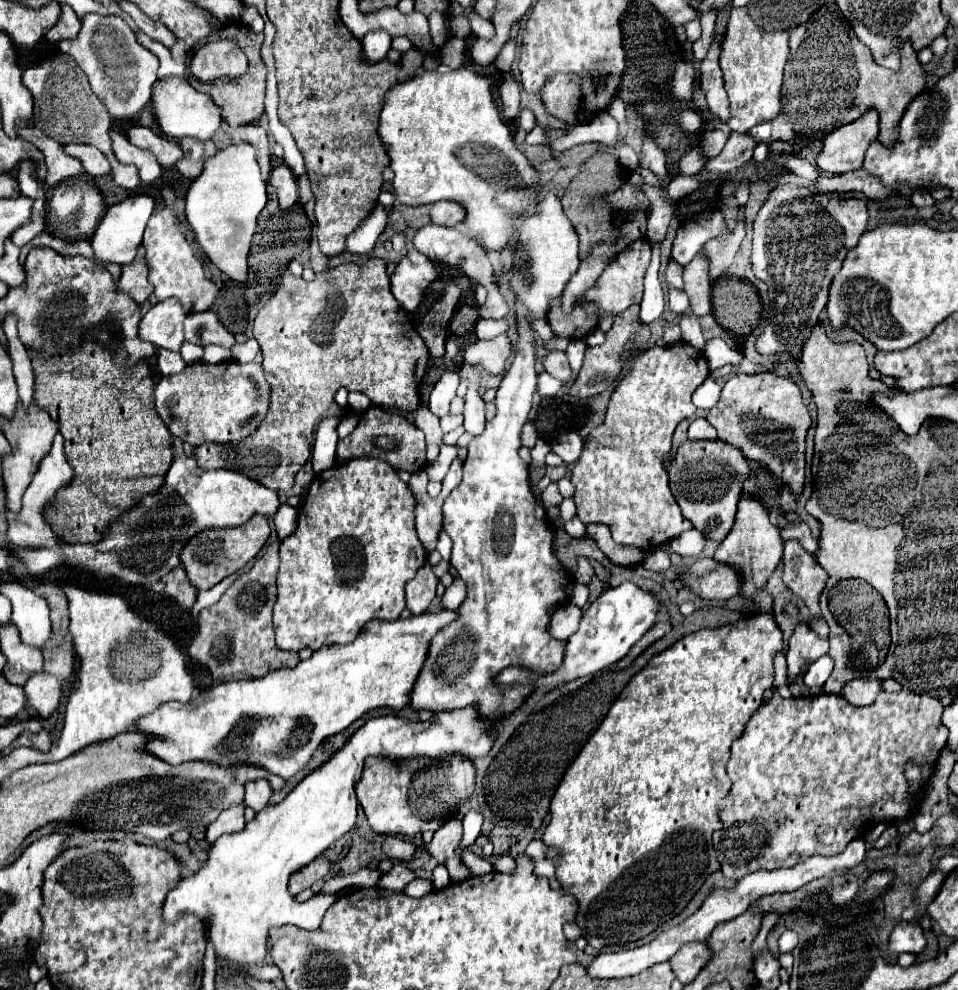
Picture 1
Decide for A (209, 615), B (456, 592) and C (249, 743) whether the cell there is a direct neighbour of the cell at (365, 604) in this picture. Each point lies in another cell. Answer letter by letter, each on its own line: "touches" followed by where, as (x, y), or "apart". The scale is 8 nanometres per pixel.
A: touches (274, 604)
B: apart
C: touches (358, 634)

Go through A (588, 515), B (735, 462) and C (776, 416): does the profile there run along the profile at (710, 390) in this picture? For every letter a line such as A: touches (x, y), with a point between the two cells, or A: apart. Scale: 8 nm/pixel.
A: touches (694, 392)
B: apart
C: touches (718, 400)

